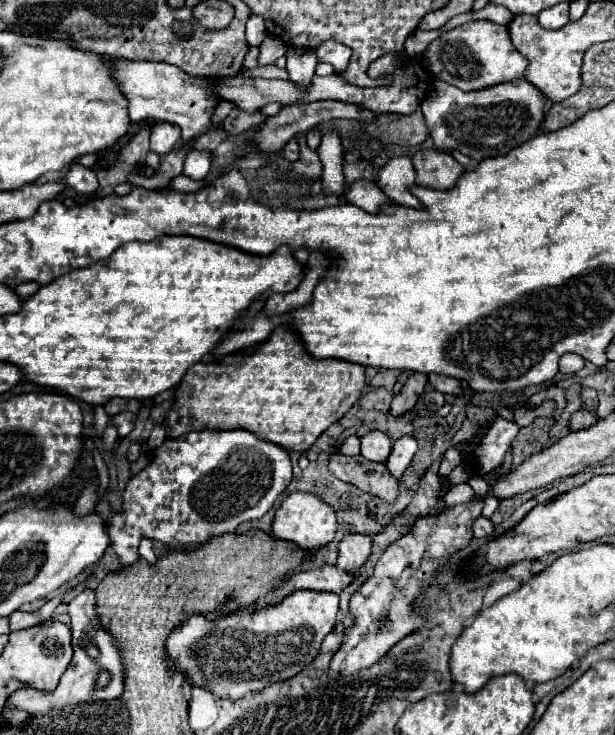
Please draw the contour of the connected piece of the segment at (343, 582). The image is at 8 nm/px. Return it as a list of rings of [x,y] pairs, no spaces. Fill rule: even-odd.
[[[320,567],[320,569],[312,569],[312,571],[302,571],[292,575],[282,587],[278,587],[268,599],[260,599],[256,601],[258,607],[266,605],[266,603],[278,603],[282,601],[286,595],[290,595],[292,591],[298,589],[312,589],[312,591],[332,591],[332,593],[340,593],[346,585],[350,585],[354,581],[354,575],[344,573],[336,567]]]

